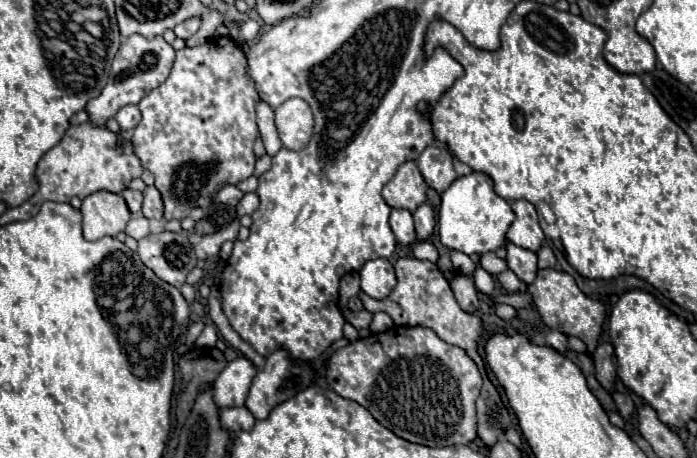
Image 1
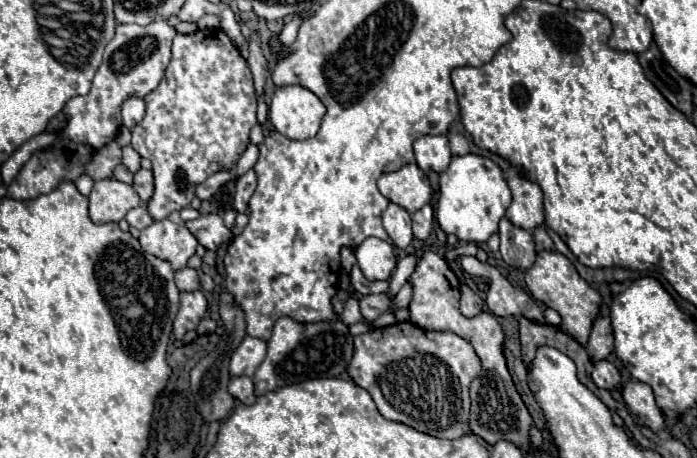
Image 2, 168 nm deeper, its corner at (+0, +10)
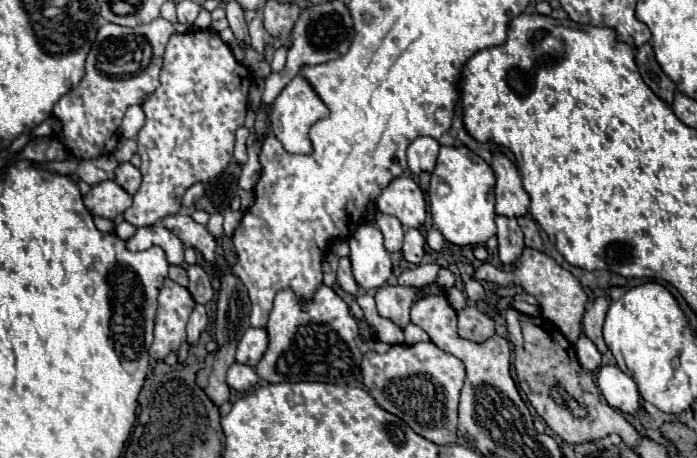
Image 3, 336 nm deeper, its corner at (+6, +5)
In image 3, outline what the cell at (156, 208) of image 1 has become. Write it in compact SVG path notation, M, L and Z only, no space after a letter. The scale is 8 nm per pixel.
M121 163L121 165L117 167L115 181L133 197L133 195L139 191L139 185L141 185L141 173L139 173L139 169L133 167L131 163Z

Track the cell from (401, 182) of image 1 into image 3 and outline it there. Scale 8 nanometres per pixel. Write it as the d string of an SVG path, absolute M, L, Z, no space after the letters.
M411 177L393 179L377 199L377 209L395 215L405 229L421 227L427 217L427 205L421 187Z

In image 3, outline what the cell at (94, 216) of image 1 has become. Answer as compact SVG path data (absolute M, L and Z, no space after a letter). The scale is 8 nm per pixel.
M105 181L99 185L93 185L87 195L83 195L85 207L91 215L115 219L119 213L131 207L133 199L129 193L115 181Z

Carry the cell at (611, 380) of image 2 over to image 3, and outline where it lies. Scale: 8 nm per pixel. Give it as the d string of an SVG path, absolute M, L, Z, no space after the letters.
M585 335L579 337L579 341L575 343L575 349L579 355L579 363L583 365L585 371L593 373L601 367L601 353L597 351L597 347L593 347L593 343Z

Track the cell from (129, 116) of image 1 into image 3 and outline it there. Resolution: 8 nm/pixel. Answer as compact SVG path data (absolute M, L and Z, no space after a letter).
M133 105L133 107L127 109L119 131L121 131L121 135L125 139L133 139L143 125L145 125L145 113L143 113L143 109L139 105Z

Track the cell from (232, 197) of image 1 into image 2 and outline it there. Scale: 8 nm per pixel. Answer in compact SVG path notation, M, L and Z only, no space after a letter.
M221 170L221 172L209 176L205 182L201 182L201 184L197 186L197 190L195 190L197 198L199 198L199 200L209 200L209 198L211 198L225 182L229 182L231 178L233 178L233 176L231 176L227 170Z

